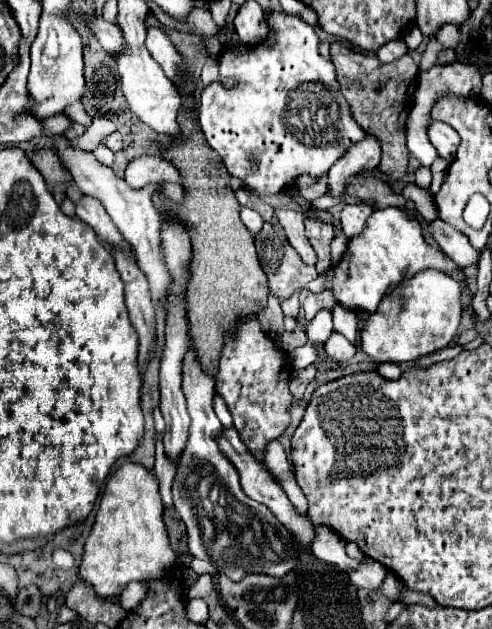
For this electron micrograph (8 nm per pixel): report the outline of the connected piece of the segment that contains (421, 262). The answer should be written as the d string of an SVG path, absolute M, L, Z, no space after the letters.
M397 207L375 209L367 219L363 233L349 239L343 257L337 263L331 263L329 269L333 271L333 279L327 281L325 289L335 295L337 303L351 311L365 309L369 313L377 309L381 295L385 295L389 287L401 283L403 279L423 269L439 269L451 273L451 277L459 277L459 281L465 279L459 273L457 265L453 261L447 261L445 253L427 245L421 233L421 225L415 219L409 219Z

